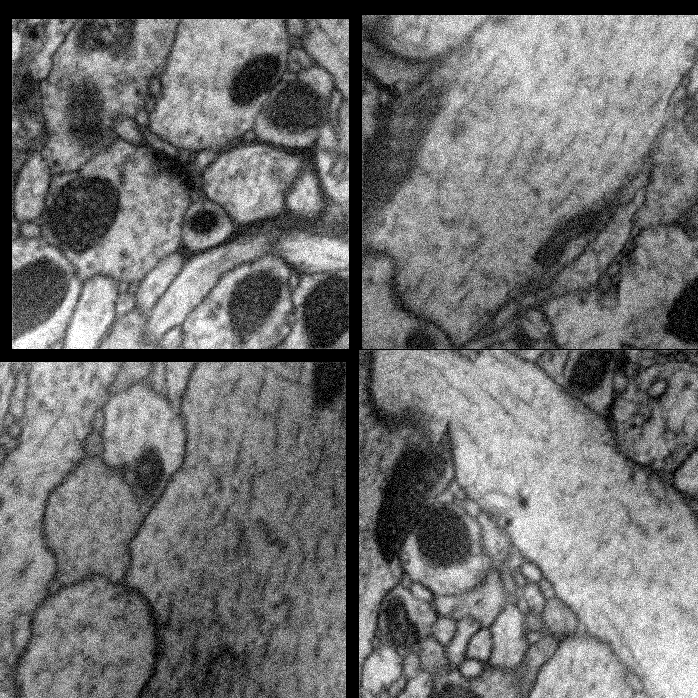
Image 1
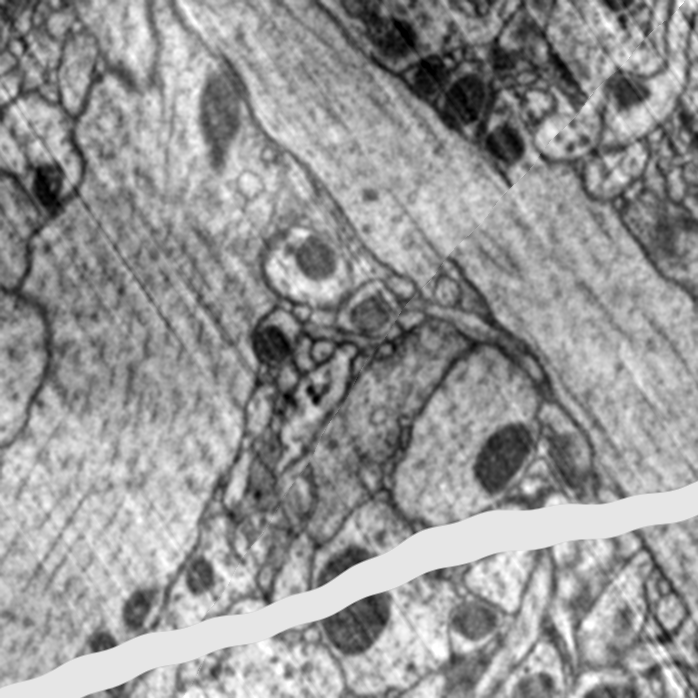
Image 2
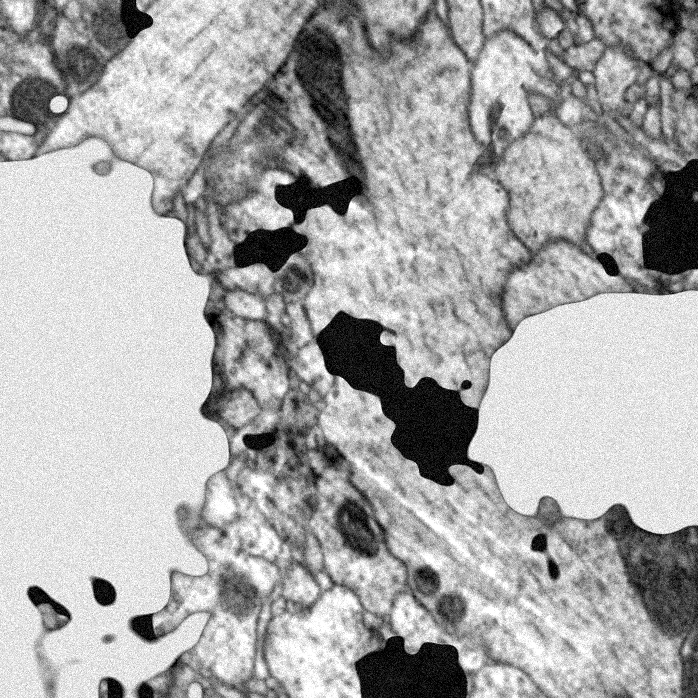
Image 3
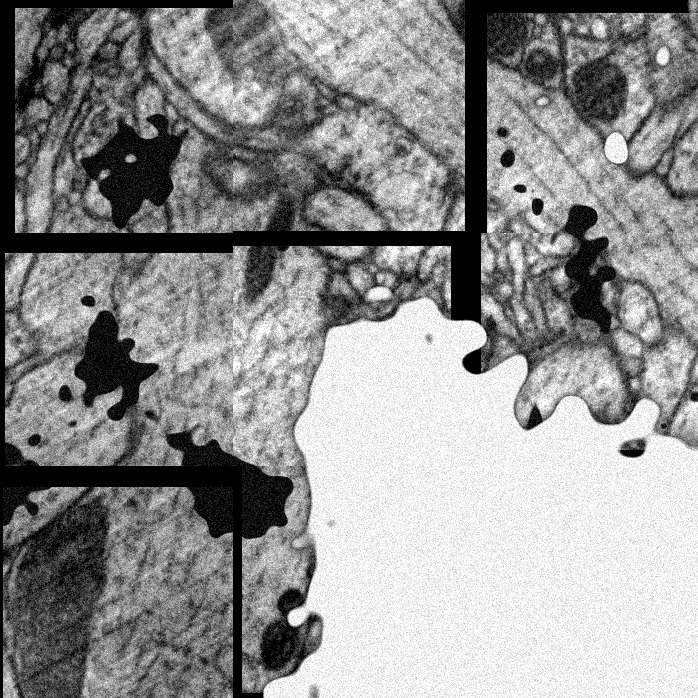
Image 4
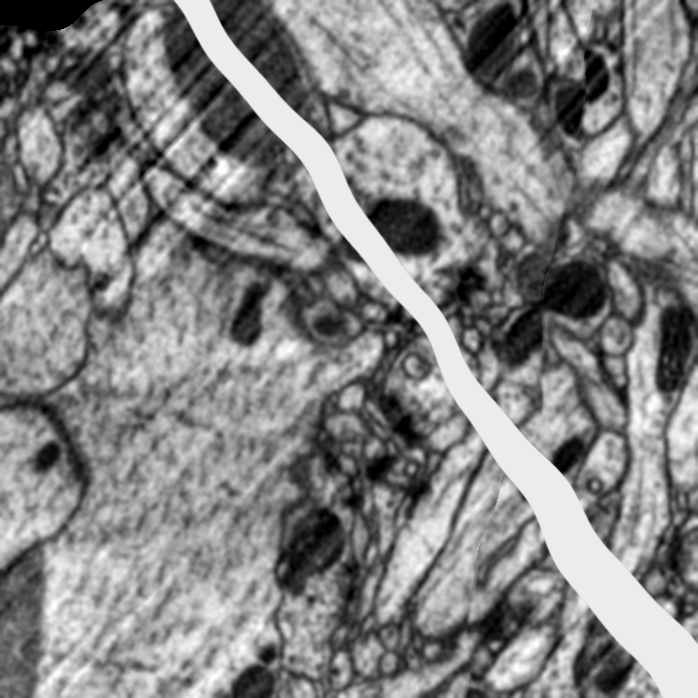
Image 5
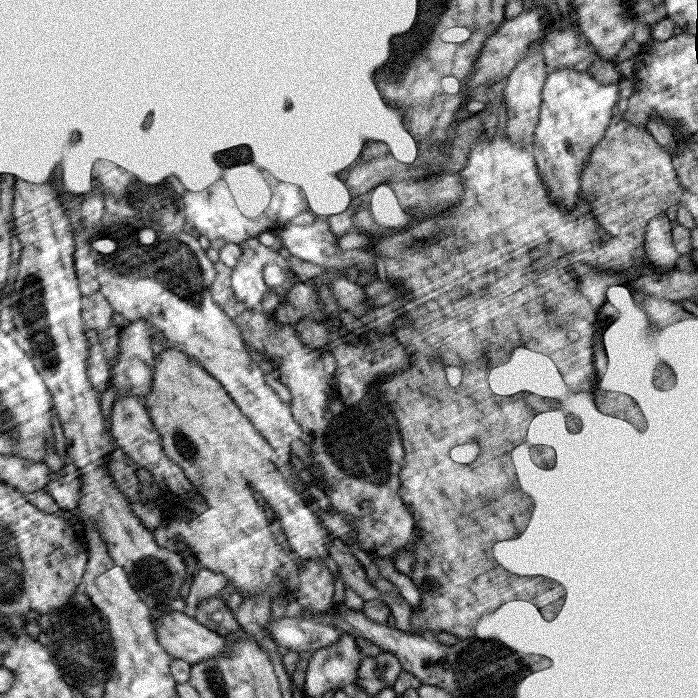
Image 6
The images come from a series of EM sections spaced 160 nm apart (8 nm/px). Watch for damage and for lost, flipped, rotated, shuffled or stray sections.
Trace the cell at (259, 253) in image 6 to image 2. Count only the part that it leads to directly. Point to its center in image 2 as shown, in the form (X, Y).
(317, 392)

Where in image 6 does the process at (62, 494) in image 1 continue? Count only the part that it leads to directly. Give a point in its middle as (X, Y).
(634, 194)

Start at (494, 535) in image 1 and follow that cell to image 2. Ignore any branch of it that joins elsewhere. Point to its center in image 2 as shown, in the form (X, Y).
(365, 268)

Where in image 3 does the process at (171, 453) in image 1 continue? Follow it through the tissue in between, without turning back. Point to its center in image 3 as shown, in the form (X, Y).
(509, 82)

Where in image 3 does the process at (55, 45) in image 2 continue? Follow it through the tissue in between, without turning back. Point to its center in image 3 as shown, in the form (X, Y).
(504, 6)

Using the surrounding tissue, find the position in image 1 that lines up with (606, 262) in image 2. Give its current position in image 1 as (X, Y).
(697, 589)

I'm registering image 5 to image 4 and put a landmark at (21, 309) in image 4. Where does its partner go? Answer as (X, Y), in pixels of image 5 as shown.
(0, 329)

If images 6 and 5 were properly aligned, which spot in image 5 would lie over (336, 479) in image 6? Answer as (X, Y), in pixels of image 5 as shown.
(331, 569)

